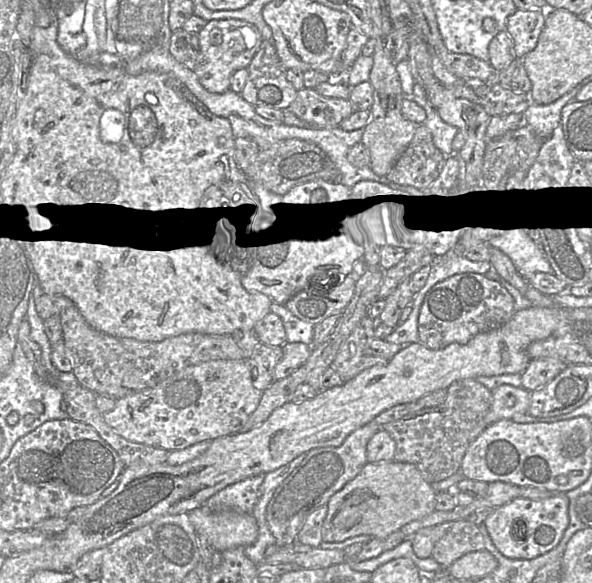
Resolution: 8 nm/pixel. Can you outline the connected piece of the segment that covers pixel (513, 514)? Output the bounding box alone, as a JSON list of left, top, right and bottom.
[484,494,569,560]

